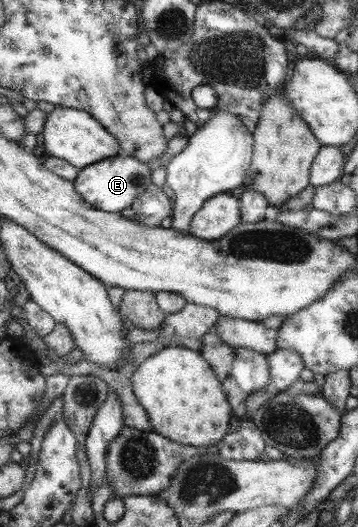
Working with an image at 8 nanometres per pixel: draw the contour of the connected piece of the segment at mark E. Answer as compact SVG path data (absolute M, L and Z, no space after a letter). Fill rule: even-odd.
M128 154L111 156L96 164L81 169L75 180L75 187L94 208L106 212L119 213L131 208L134 201L144 194L152 184L152 170L145 162Z

